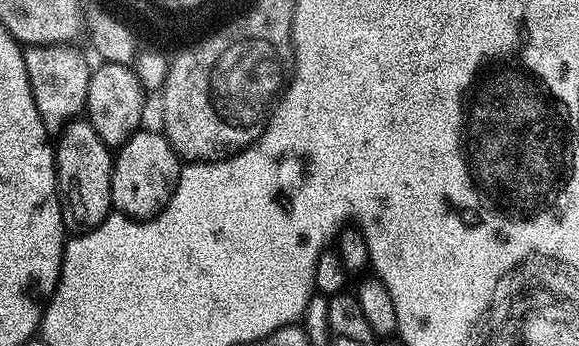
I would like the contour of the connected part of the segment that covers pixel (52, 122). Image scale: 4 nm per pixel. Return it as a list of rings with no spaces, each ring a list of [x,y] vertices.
[[[34,45],[24,50],[30,90],[33,91],[38,114],[51,133],[58,132],[68,121],[74,120],[84,110],[87,102],[92,68],[77,50],[71,48],[75,47]]]

